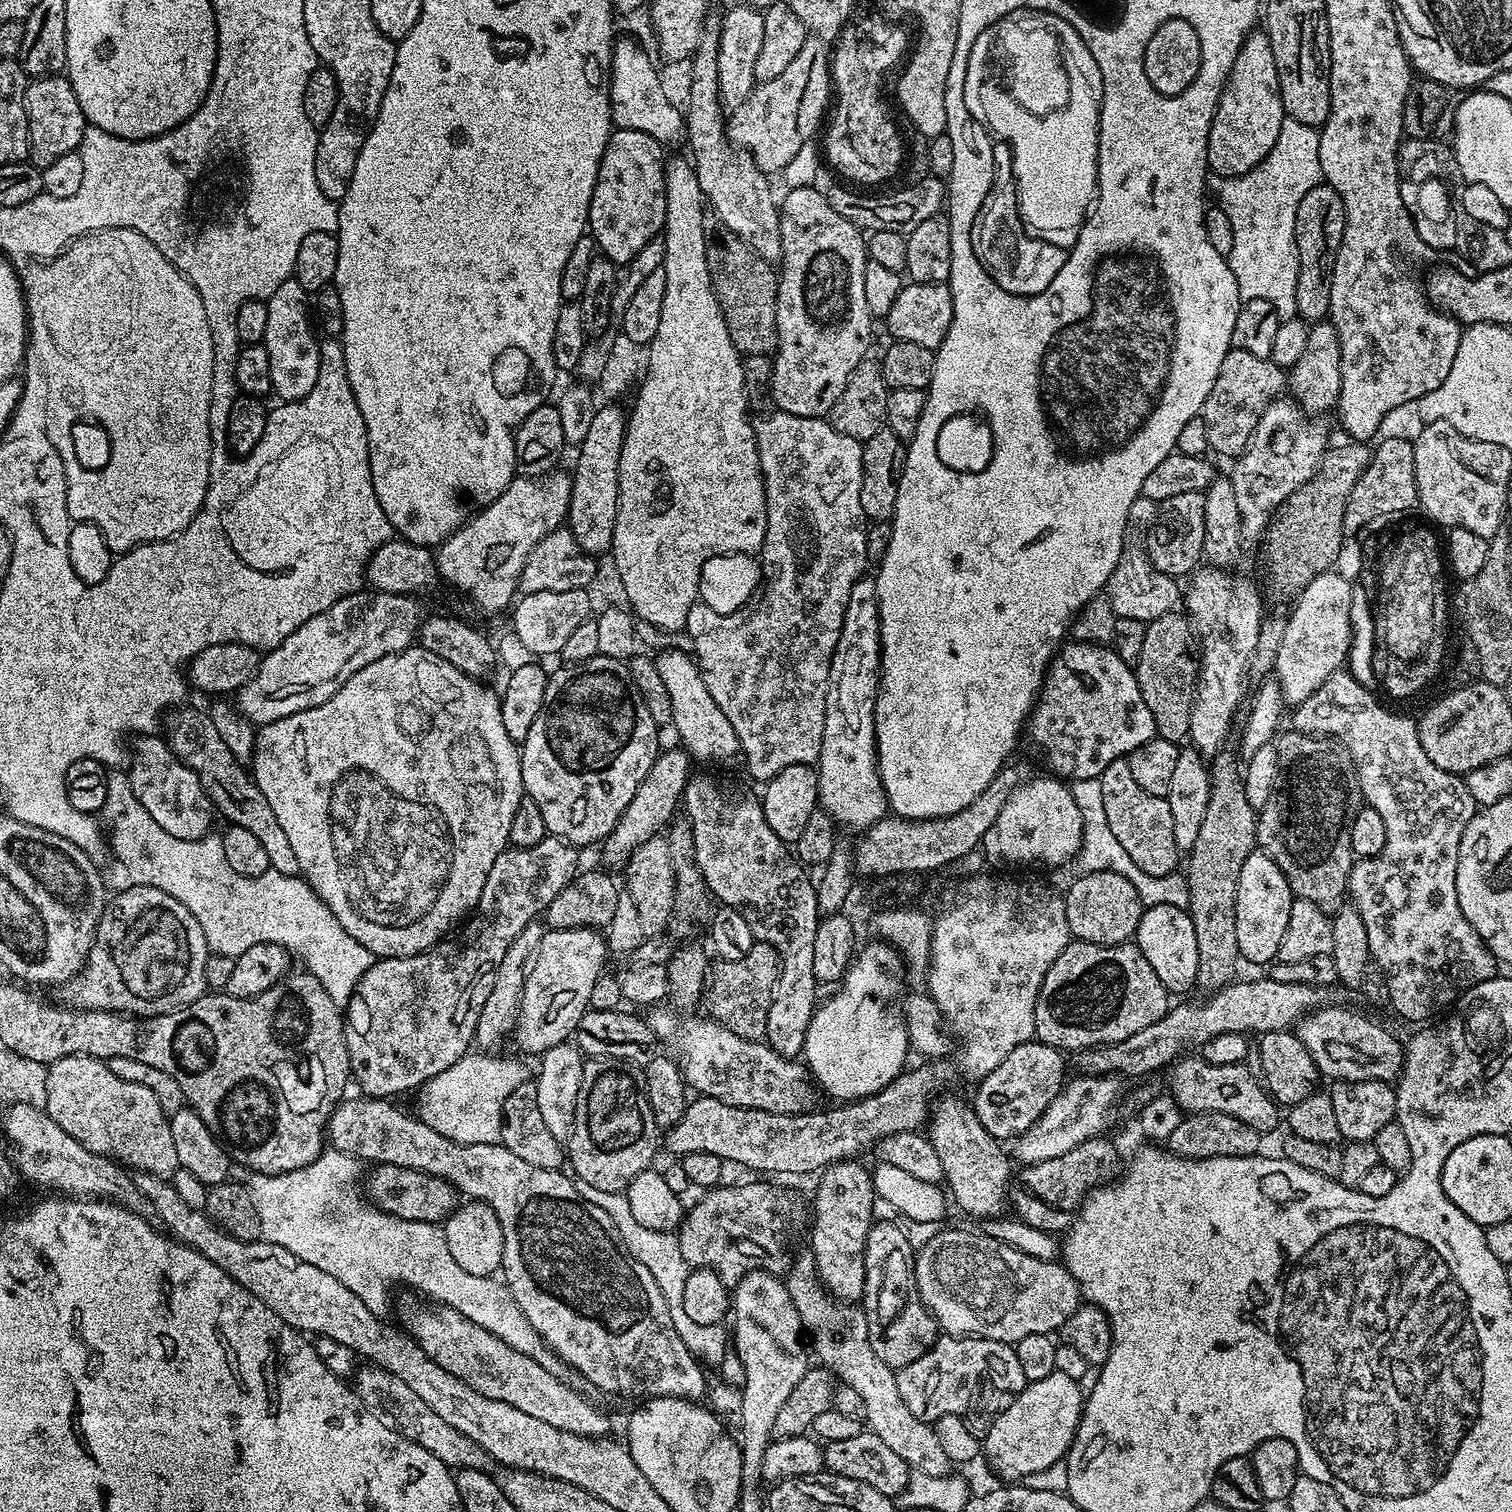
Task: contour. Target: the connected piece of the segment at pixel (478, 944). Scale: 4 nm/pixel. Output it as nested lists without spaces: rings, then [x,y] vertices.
[[[551,834],[538,842],[538,846],[505,848],[494,861],[494,867],[486,878],[486,886],[482,886],[478,911],[475,913],[477,916],[463,925],[465,928],[461,936],[453,935],[413,956],[377,959],[370,970],[362,974],[356,991],[346,1005],[344,1037],[351,1079],[364,1091],[361,1093],[365,1097],[396,1098],[399,1092],[419,1089],[435,1075],[458,1062],[473,1047],[478,1014],[482,1014],[482,1006],[486,1006],[490,986],[494,986],[494,973],[502,958],[506,958],[506,950],[510,950],[518,934],[522,934],[522,930],[526,930],[526,926],[545,912],[550,902],[554,902],[558,890],[565,888],[578,875],[576,852],[577,845],[568,844]]]

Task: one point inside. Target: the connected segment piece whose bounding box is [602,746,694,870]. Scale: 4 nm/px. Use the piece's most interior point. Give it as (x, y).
(659, 794)

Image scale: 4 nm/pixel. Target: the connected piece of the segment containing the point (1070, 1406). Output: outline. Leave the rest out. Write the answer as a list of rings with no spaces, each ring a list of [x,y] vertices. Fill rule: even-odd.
[[[1054,1369],[1048,1376],[1034,1382],[1029,1382],[1023,1391],[1017,1393],[1013,1400],[998,1416],[992,1418],[992,1424],[982,1440],[982,1452],[987,1456],[989,1464],[1002,1476],[1006,1482],[1020,1482],[1024,1477],[1040,1472],[1061,1461],[1070,1449],[1080,1424],[1085,1395],[1079,1381],[1067,1377],[1061,1371]]]

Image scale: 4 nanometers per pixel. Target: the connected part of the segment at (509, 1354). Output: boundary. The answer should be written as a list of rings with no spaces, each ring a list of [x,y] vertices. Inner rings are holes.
[[[419,1299],[408,1300],[400,1308],[400,1320],[405,1324],[407,1335],[413,1340],[422,1351],[442,1370],[450,1370],[454,1378],[462,1378],[466,1386],[474,1386],[478,1394],[486,1394],[486,1398],[494,1398],[494,1402],[506,1402],[506,1406],[514,1406],[522,1410],[525,1414],[530,1414],[530,1418],[538,1418],[541,1422],[546,1422],[549,1426],[556,1426],[558,1430],[566,1430],[570,1434],[579,1436],[595,1436],[604,1438],[609,1435],[608,1416],[600,1408],[595,1408],[586,1397],[580,1392],[575,1392],[568,1384],[560,1381],[561,1377],[550,1368],[543,1368],[534,1358],[514,1350],[506,1342],[502,1342],[494,1334],[490,1334],[482,1326],[470,1322],[458,1310],[447,1306],[429,1306]]]

